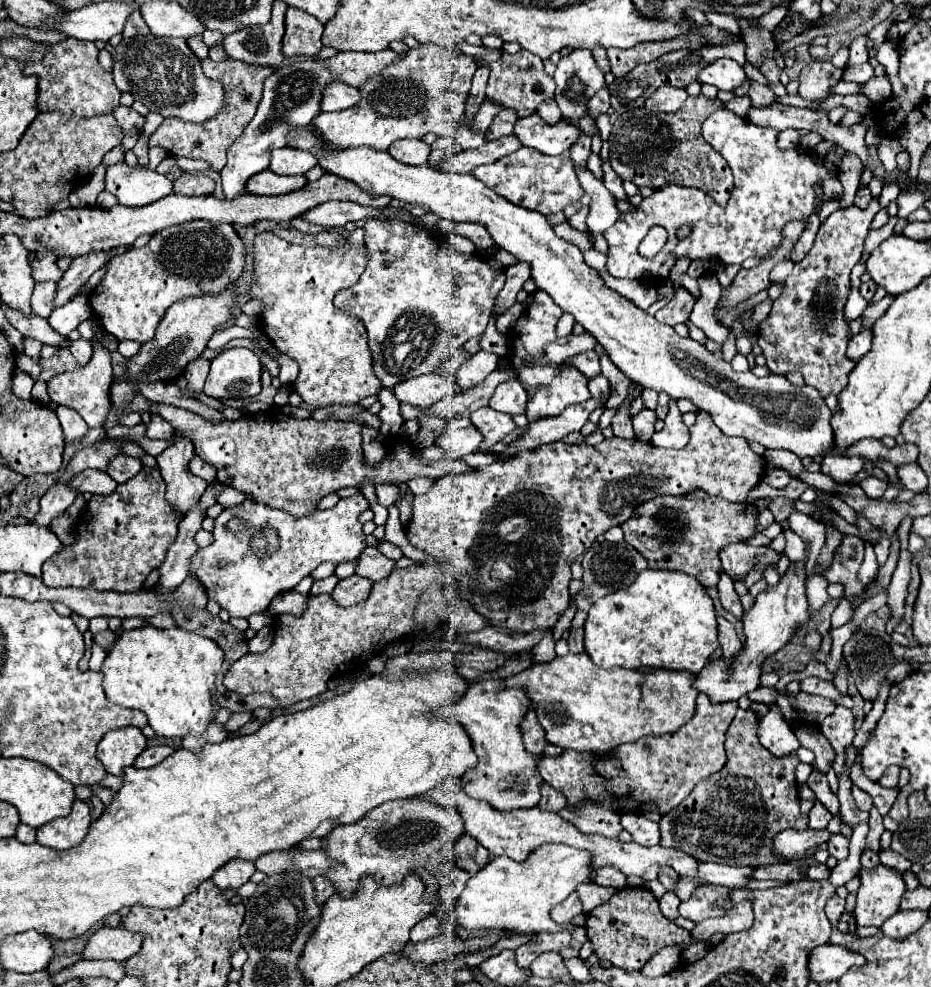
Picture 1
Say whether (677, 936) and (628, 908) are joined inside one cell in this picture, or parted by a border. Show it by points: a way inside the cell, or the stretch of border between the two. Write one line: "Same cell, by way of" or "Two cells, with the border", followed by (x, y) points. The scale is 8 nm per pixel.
Same cell, by way of (662, 934)

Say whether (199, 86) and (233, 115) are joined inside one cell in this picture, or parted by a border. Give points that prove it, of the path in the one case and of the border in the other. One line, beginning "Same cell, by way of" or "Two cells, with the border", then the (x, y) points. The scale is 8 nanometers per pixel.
Two cells, with the border (165, 119), (180, 118), (184, 122), (203, 124), (217, 118), (226, 109), (227, 90), (224, 88), (223, 82), (207, 77), (202, 72), (201, 61)

